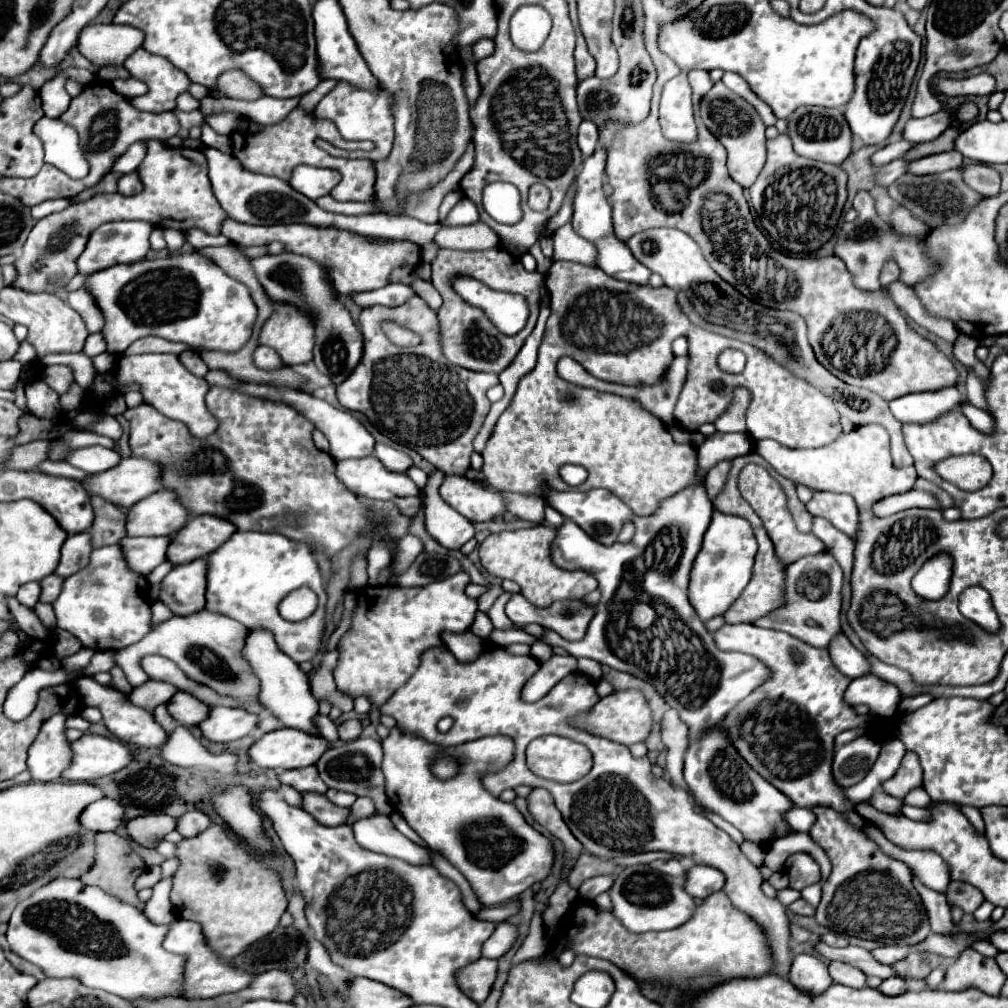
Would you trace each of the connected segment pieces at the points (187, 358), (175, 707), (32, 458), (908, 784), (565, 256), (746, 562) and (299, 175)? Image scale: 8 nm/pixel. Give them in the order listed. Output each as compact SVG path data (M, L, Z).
M185 351L185 353L181 353L181 357L183 357L183 365L195 375L195 377L205 377L207 375L207 365L203 363L203 359L197 355L197 353L193 353L193 351Z
M181 691L181 693L177 693L177 697L173 697L173 701L169 701L169 711L173 713L173 717L177 717L179 725L197 727L199 723L203 723L209 717L211 709L209 709L209 705L205 705L191 693Z
M35 441L31 445L25 447L17 447L7 463L7 467L13 469L35 469L41 461L47 459L47 449L49 449L49 441Z
M907 751L901 763L901 769L893 775L893 779L885 781L883 791L893 797L905 797L911 789L921 787L921 765L913 751Z
M563 225L555 235L555 253L553 259L583 263L587 267L597 267L597 249L591 241L579 237L571 225Z
M714 511L711 523L704 534L699 555L693 563L689 599L697 609L701 621L723 615L733 601L743 593L752 576L752 568L757 553L757 541L751 524L742 517L726 515Z
M299 165L293 169L289 185L303 193L305 197L311 197L313 201L317 197L323 197L331 191L331 187L339 181L339 173L333 169L319 169L311 165Z

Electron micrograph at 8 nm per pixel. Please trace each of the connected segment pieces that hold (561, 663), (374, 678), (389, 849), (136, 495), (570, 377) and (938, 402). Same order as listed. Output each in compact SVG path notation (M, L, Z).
M553 655L549 661L541 663L541 669L525 683L523 689L525 701L541 699L557 681L561 681L561 677L565 677L565 673L571 673L573 669L577 669L575 657Z
M465 571L445 581L421 589L405 587L363 587L357 595L353 625L339 641L339 661L335 669L337 689L351 697L367 695L375 705L383 705L389 693L399 689L417 669L419 657L429 645L443 645L439 633L463 633L471 627L477 601L465 595L469 575Z
M371 815L355 821L353 833L357 843L373 853L383 853L389 857L397 857L411 865L429 865L427 849L403 837L391 823L387 815Z
M129 457L109 471L91 475L83 483L91 495L99 495L115 505L133 507L161 489L161 465L157 461Z
M563 357L563 359L559 359L559 363L557 363L557 373L559 373L559 377L561 379L565 379L565 381L569 381L569 383L574 383L577 385L581 385L581 379L583 379L583 375L581 376L581 371L585 371L579 363L575 363L571 357Z
M953 386L893 399L889 403L889 409L901 423L929 423L939 419L947 411L957 409L965 401L958 388Z

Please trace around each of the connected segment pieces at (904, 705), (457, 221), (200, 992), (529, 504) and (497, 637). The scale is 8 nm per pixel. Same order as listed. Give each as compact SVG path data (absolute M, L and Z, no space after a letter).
M920 695L914 698L907 698L900 702L897 711L902 714L911 713L933 701L931 695Z
M471 199L459 201L449 212L447 219L441 225L469 225L479 221L479 209Z
M173 919L163 945L165 945L165 949L169 949L173 953L187 955L187 963L185 963L185 997L187 999L211 999L211 997L225 995L225 993L237 993L237 991L249 987L251 981L253 981L251 973L245 973L243 969L237 969L233 963L219 957L207 945L203 929L195 921Z
M505 493L509 497L509 513L531 523L541 523L545 517L545 501L541 497L523 497L519 493Z
M503 629L503 631L493 631L489 635L489 639L495 643L495 645L501 645L501 647L507 647L511 643L527 643L527 645L533 645L537 639L531 637L529 633L521 631L521 629Z

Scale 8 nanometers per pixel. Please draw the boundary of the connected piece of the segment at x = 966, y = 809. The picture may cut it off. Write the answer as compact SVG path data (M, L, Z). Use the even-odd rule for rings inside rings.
M959 805L959 809L961 809L961 813L971 821L971 825L979 831L979 833L983 833L983 819L981 819L981 813L979 813L979 809L973 809L973 807L969 807L969 805Z

